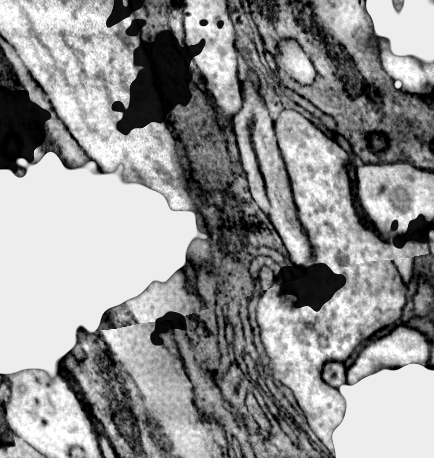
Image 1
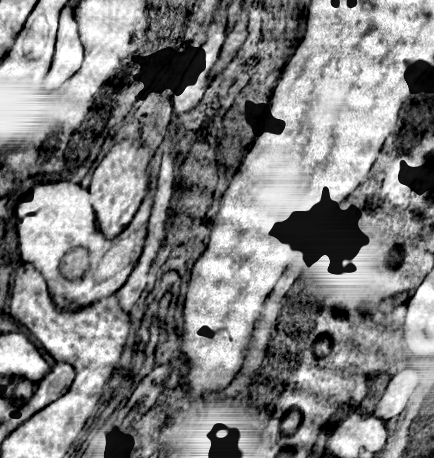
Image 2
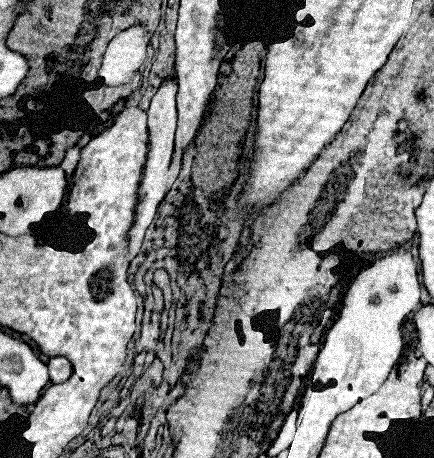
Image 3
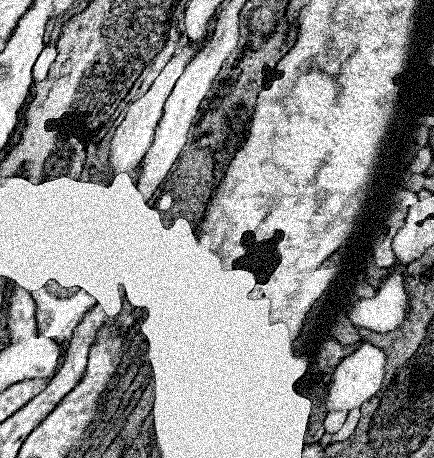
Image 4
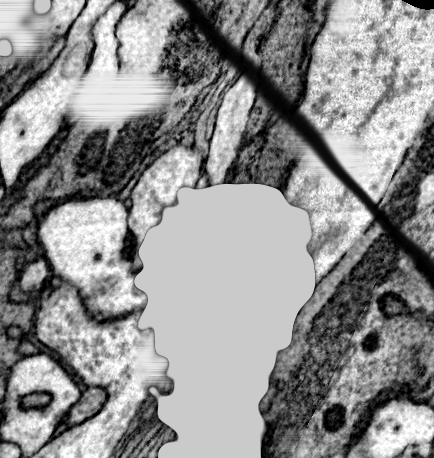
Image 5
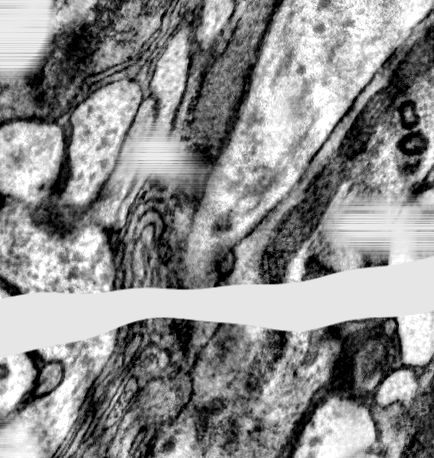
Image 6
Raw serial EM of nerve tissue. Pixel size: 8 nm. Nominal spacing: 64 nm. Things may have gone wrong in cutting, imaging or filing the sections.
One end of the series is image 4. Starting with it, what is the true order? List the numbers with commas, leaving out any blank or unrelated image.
4, 2, 5, 6, 1, 3

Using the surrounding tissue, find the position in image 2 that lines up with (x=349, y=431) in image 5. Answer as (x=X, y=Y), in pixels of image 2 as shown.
(x=306, y=434)

